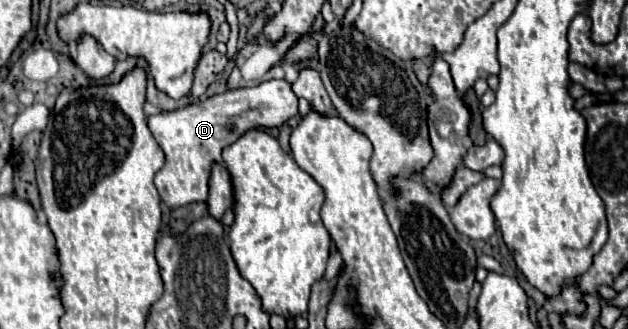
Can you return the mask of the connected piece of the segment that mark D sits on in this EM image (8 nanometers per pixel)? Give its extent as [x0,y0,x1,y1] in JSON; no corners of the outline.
[148,80,298,208]

